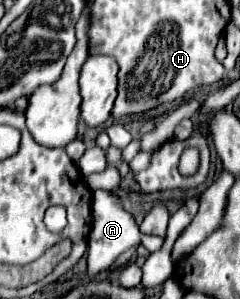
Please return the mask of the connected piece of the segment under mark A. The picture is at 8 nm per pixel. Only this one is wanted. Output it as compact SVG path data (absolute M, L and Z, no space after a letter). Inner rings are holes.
M96 189L92 193L92 233L88 237L88 259L86 259L86 275L88 279L96 279L100 271L104 271L120 253L130 249L132 245L141 244L149 253L159 250L164 239L153 235L140 235L138 225L134 217L124 211L120 197L116 197L112 191Z

